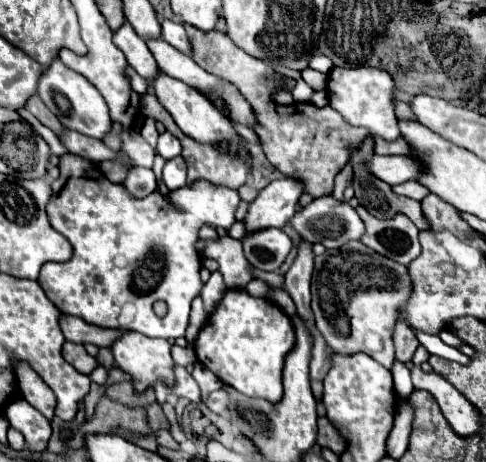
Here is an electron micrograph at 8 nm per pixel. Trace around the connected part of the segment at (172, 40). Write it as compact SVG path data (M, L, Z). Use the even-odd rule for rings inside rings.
M160 19L160 27L162 27L164 41L168 41L172 47L180 49L182 53L188 53L188 37L186 37L182 23L176 23L170 19Z

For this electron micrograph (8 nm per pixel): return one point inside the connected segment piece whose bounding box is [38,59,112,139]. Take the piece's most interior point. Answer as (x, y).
(79, 107)

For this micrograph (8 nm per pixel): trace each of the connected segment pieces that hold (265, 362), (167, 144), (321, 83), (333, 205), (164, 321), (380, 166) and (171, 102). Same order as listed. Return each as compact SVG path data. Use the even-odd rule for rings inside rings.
M228 289L216 311L206 319L198 339L194 341L194 351L198 361L222 383L248 397L278 403L282 399L284 361L294 345L294 325L278 305L268 299L250 297L242 289Z
M166 131L166 133L162 133L162 135L158 137L156 151L158 151L158 155L162 155L166 161L170 161L170 159L174 159L174 157L180 155L182 147L180 147L180 141Z
M307 68L301 72L302 79L314 90L325 90L327 86L327 75L311 68Z
M334 197L314 199L312 203L302 207L300 211L296 211L288 223L294 227L294 231L304 241L322 243L326 249L342 247L344 243L348 243L352 239L360 239L360 235L364 233L364 225L362 225L360 217L356 215L356 211L348 203L338 203Z
M64 155L60 157L60 179L56 183L60 183L60 189L54 189L48 205L46 205L46 213L48 213L48 221L52 223L52 227L64 235L70 243L72 243L72 259L66 261L66 263L44 263L42 265L42 271L40 271L40 277L38 277L38 283L40 287L44 289L46 297L66 315L76 315L80 319L84 319L86 323L90 325L98 325L98 327L104 327L104 329L130 329L130 331L138 331L146 337L182 337L186 327L188 327L188 317L190 317L190 303L194 299L196 293L200 293L202 289L202 281L200 281L200 269L202 269L202 259L200 255L196 253L194 249L194 243L198 241L198 229L206 223L214 225L214 227L224 227L224 229L230 229L230 225L234 223L234 211L240 203L240 197L236 191L228 189L228 187L216 187L216 185L210 185L208 181L196 181L194 187L182 187L182 191L170 191L168 197L164 197L160 191L154 191L152 195L148 195L146 199L134 199L128 195L128 191L122 187L122 185L114 185L110 183L100 171L98 171L98 177L88 177L88 173L92 175L94 173L94 167L90 161L82 159L82 157L76 157L76 155ZM156 301L166 301L166 305L170 307L168 315L166 317L158 317L154 311L152 311L152 305Z
M374 155L366 163L366 171L370 171L370 175L374 175L376 179L380 179L388 185L398 185L408 179L418 179L422 167L416 159L412 159L408 155L400 155L400 157Z
M158 73L152 79L152 87L154 87L154 95L158 97L158 101L162 103L162 107L172 115L172 119L176 121L176 125L192 139L200 141L200 143L236 143L238 145L238 133L234 131L234 127L230 125L230 121L202 95L198 93L194 87L188 87L186 83L166 75L166 73Z

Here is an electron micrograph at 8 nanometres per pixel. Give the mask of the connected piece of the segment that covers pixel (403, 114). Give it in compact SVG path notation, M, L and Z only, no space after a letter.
M397 99L394 100L395 114L399 120L416 121L414 114L410 111L408 104Z

